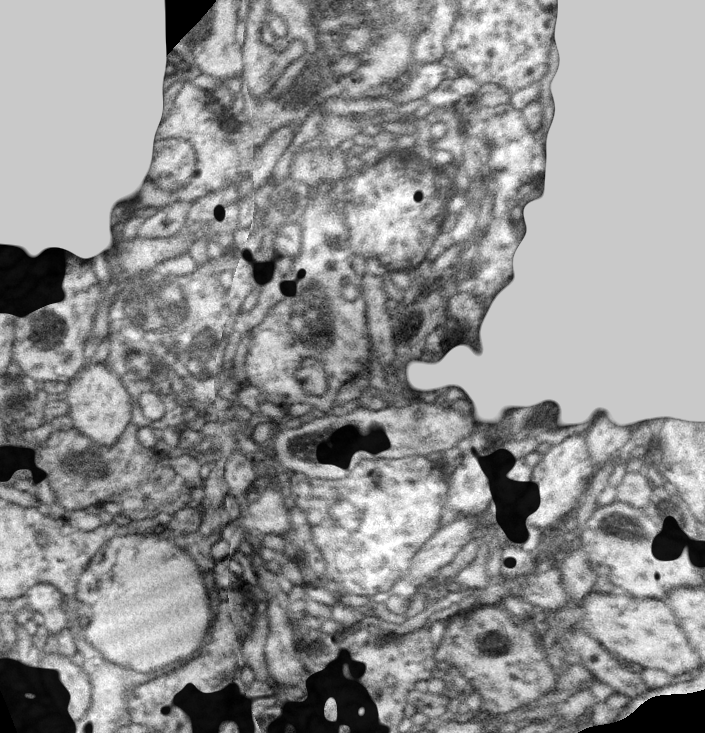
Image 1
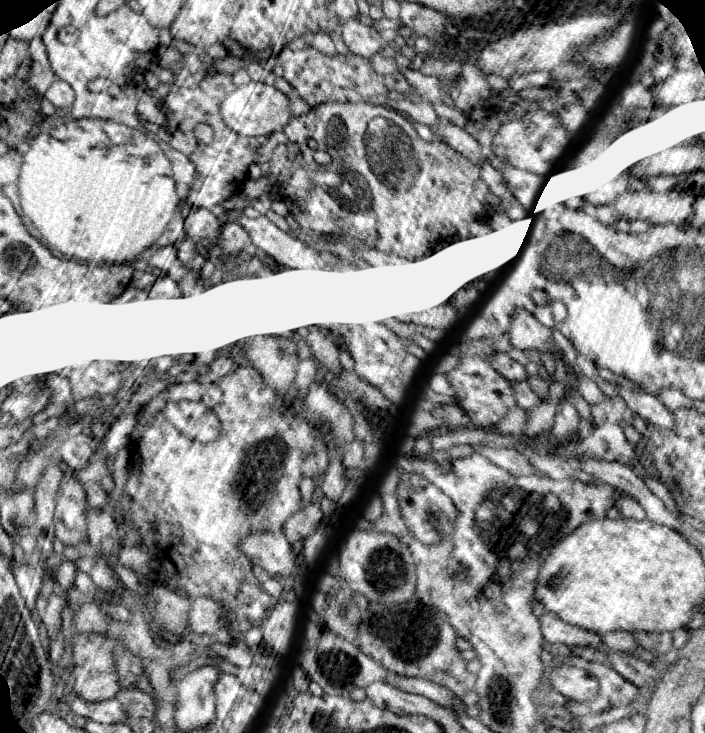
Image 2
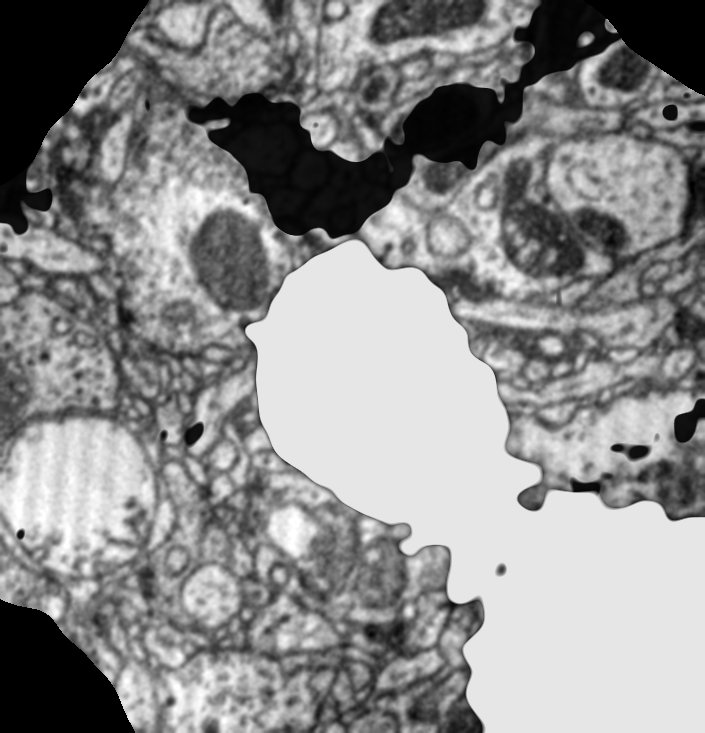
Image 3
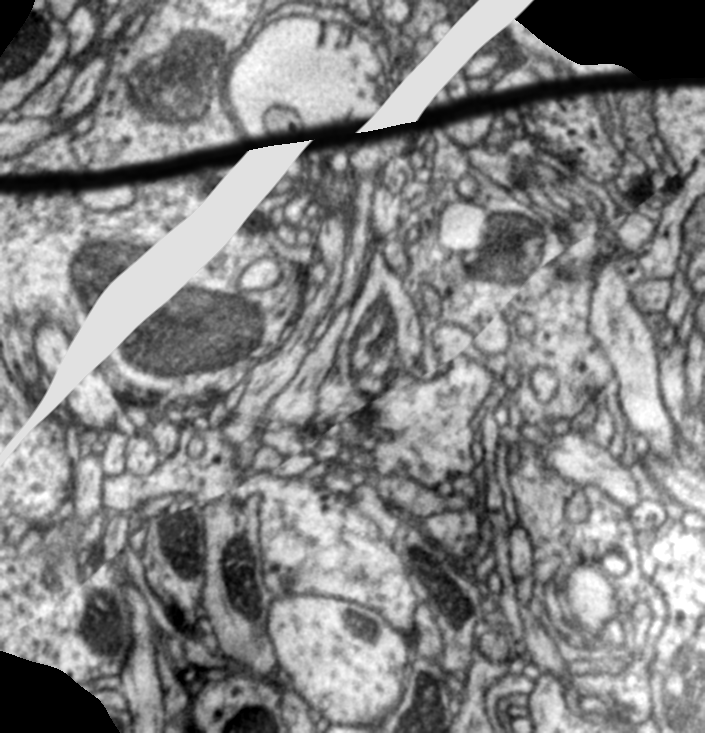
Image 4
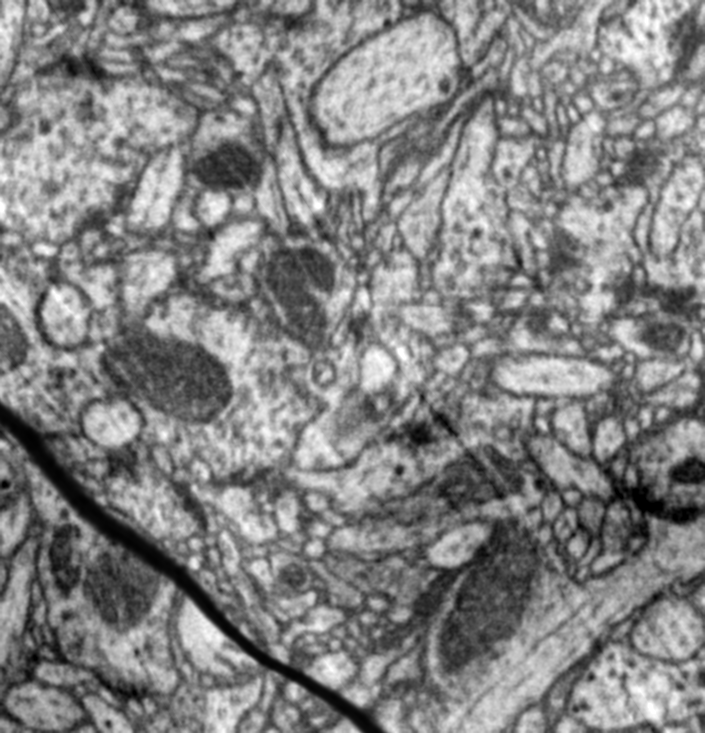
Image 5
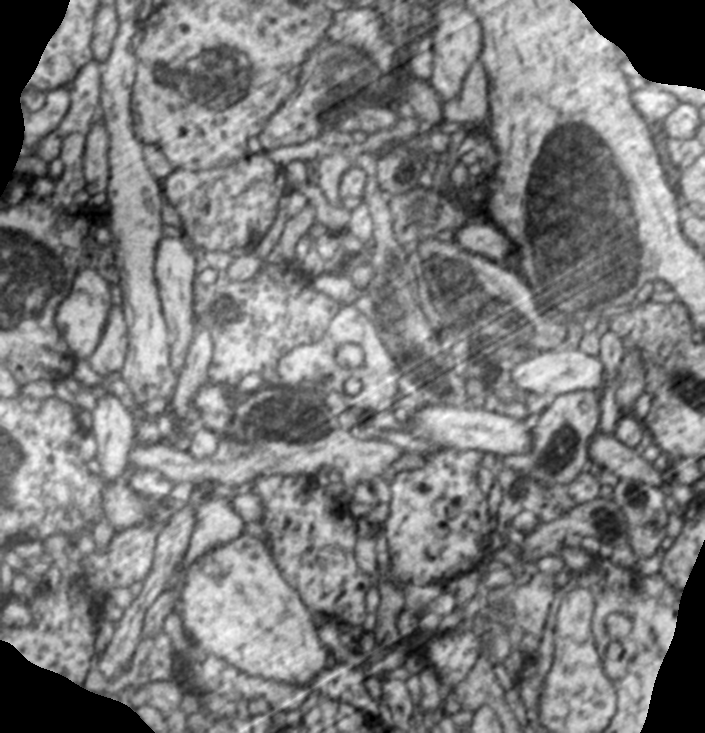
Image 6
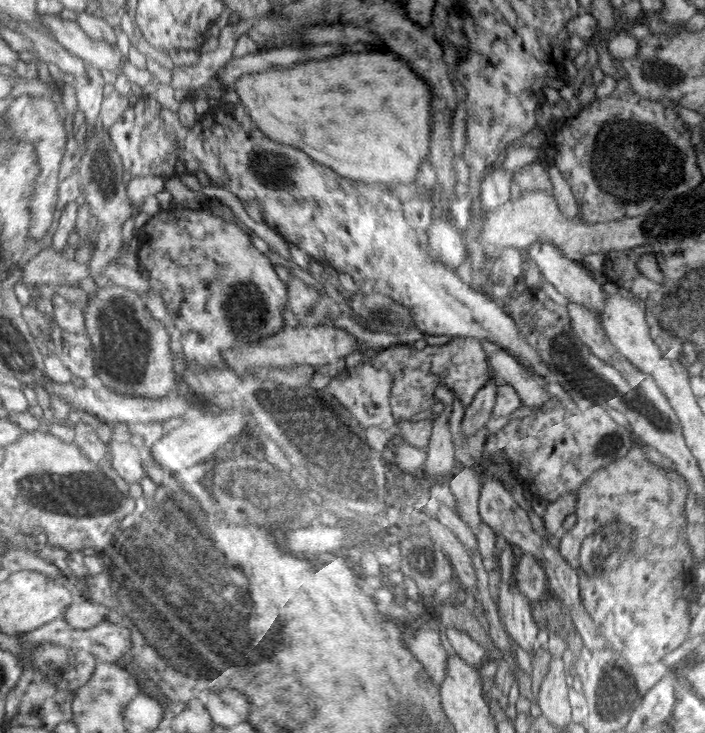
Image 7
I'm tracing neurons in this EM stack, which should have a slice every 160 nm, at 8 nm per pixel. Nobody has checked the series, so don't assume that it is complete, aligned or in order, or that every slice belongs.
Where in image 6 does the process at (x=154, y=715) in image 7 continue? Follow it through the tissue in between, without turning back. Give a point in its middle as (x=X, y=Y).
(x=682, y=123)

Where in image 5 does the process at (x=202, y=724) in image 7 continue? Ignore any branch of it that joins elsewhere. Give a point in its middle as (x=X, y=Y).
(x=530, y=729)

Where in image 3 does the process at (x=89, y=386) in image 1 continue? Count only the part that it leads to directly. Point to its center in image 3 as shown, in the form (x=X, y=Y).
(x=210, y=594)

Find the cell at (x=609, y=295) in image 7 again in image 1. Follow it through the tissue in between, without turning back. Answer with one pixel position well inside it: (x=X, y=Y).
(x=560, y=475)

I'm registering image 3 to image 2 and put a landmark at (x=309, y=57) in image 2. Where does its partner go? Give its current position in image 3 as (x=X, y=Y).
(x=281, y=664)

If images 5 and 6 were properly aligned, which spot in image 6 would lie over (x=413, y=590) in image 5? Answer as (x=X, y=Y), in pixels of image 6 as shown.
(x=496, y=203)

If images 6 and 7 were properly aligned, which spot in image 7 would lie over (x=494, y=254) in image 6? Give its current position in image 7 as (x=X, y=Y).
(x=263, y=539)

